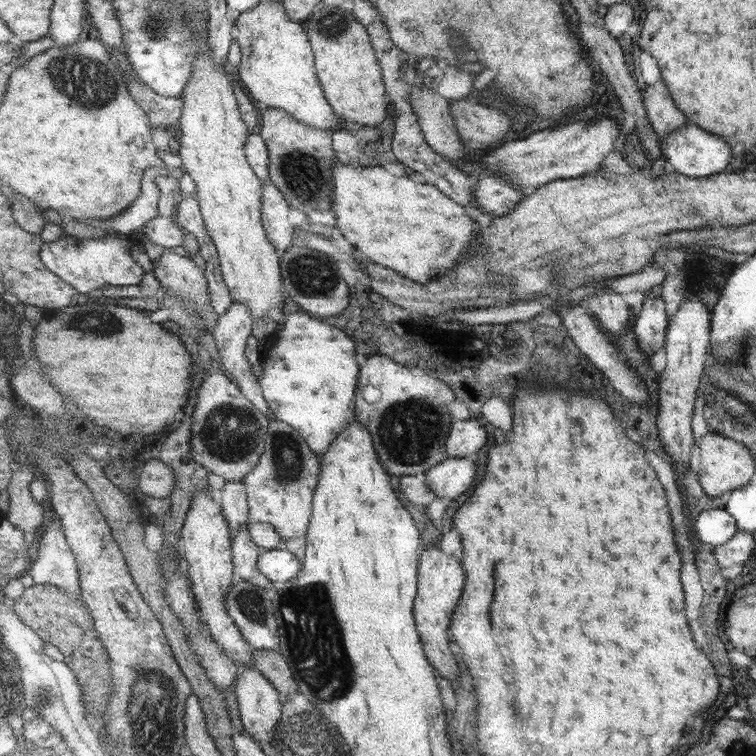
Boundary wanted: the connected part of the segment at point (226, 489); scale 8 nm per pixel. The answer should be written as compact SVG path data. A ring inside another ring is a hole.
M238 480L237 482L228 482L219 493L219 501L221 501L223 514L226 516L227 522L230 524L230 531L232 532L232 541L233 536L241 530L241 527L246 523L250 522L250 508L249 508L249 500L247 494L247 487L244 483L244 480Z

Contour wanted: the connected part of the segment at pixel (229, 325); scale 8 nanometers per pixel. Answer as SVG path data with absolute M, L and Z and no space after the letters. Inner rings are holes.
M234 300L230 309L219 317L217 326L212 330L212 333L217 341L217 352L219 352L219 356L221 356L221 362L226 366L231 376L235 378L240 389L246 393L246 396L255 403L255 406L257 406L259 410L262 410L267 416L269 414L274 415L272 408L264 397L263 389L258 381L259 377L253 375L251 364L249 364L249 360L245 358L247 340L249 340L249 336L253 336L253 326L255 326L253 318L252 310L246 304Z

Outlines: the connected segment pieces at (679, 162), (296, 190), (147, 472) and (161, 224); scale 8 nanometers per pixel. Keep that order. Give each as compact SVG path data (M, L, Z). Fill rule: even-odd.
M662 78L652 85L646 85L642 95L649 120L662 140L662 153L669 168L693 178L703 178L729 171L727 167L729 158L735 153L728 141L722 136L707 132L707 129L695 123L690 123Z
M263 107L263 120L259 128L260 135L265 139L270 150L270 178L277 188L285 195L291 203L291 207L301 213L307 214L316 210L327 212L332 210L333 200L333 164L339 161L335 158L333 132L329 129L315 128L303 124L290 112L273 107Z
M151 459L139 474L139 493L153 498L169 498L176 487L176 474L172 466L161 459Z
M158 216L145 226L145 237L156 246L172 249L183 247L186 231L174 220Z

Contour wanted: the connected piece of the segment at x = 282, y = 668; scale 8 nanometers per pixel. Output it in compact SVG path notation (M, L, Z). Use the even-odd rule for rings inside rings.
M255 650L254 657L257 669L281 692L282 701L297 695L298 682L295 680L289 661L281 652Z

